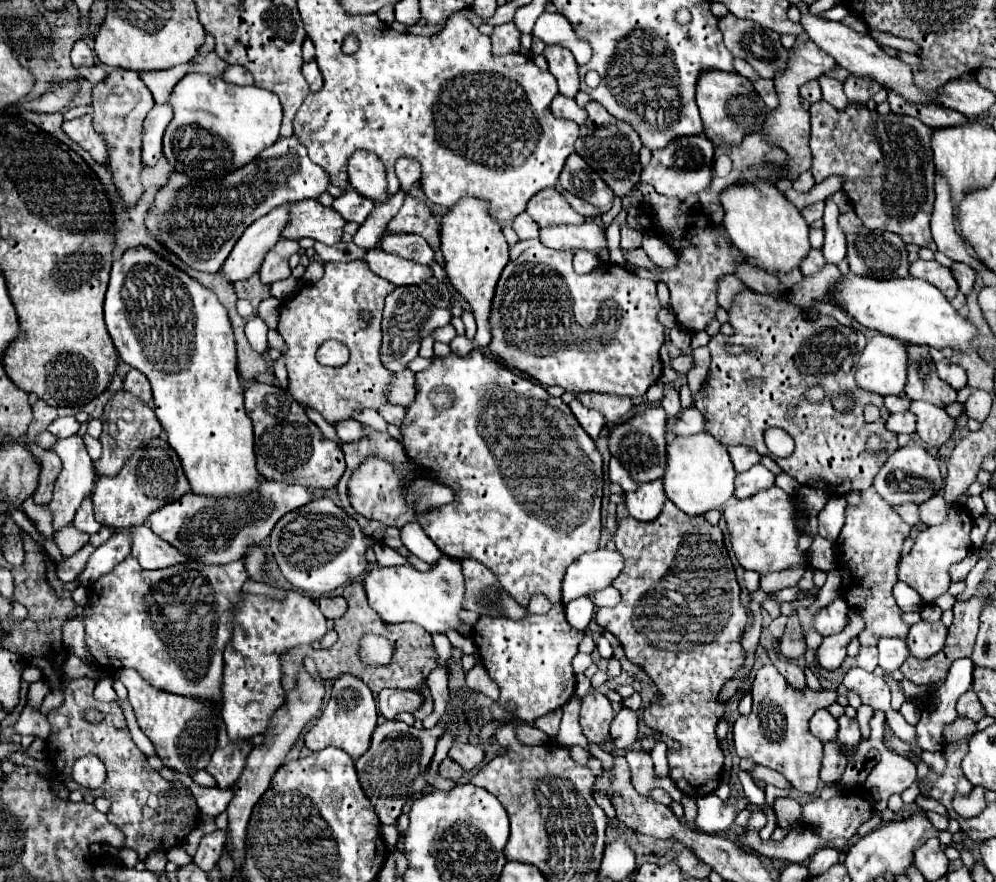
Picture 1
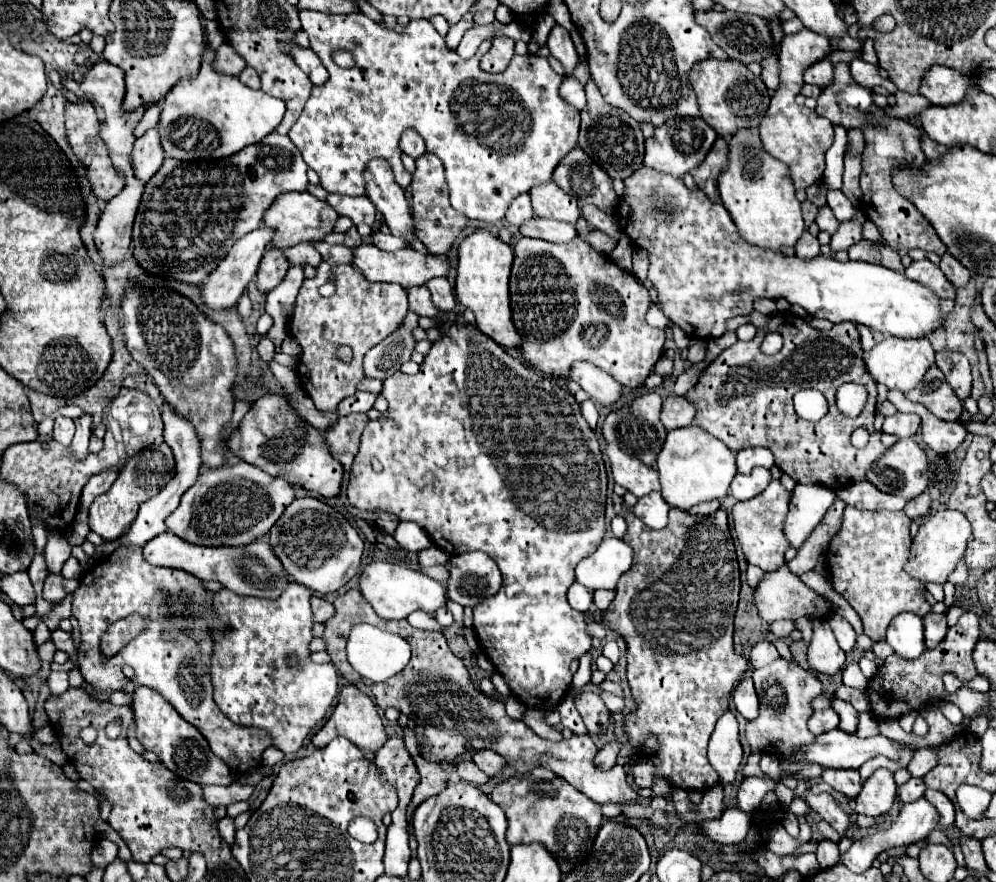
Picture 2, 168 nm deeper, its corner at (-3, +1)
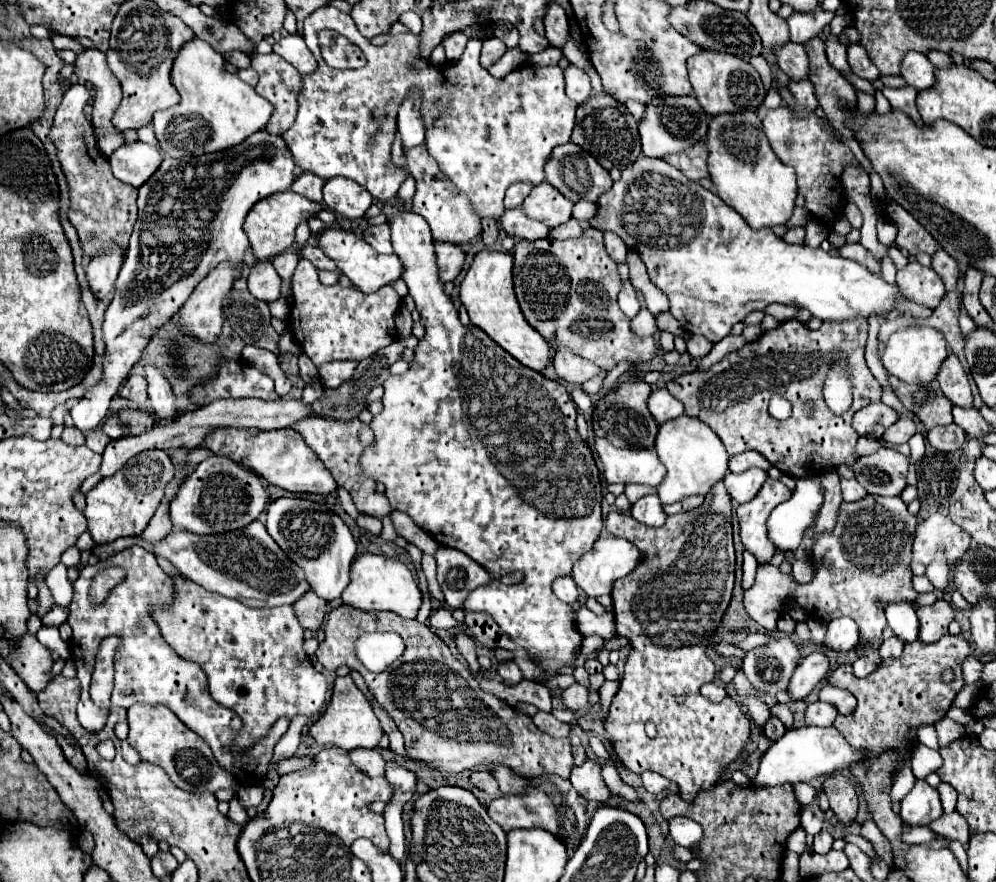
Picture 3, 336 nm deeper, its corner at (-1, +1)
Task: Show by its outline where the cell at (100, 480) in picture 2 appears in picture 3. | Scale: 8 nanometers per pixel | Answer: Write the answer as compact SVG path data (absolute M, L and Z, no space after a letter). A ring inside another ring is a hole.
M282 397L278 401L260 401L260 399L220 399L214 401L206 407L200 407L196 411L188 411L184 415L180 415L176 421L168 423L168 425L156 425L152 429L148 429L146 433L140 435L132 435L132 437L122 437L122 439L114 439L108 443L104 455L102 455L102 467L100 467L100 475L108 477L114 475L118 469L122 469L122 465L138 455L140 451L148 451L148 449L178 449L180 445L186 449L196 449L204 437L212 431L212 429L220 429L220 427L252 427L252 429L260 429L260 431L274 431L274 429L284 429L294 425L300 419L312 417L312 409L310 405L302 403L300 399L292 399L292 397Z

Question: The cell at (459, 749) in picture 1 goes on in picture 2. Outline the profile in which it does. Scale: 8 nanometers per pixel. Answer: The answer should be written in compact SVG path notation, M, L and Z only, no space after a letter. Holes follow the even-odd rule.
M480 749L480 751L472 753L472 761L478 765L478 769L482 769L490 777L494 777L506 765L504 757L500 757L498 753L494 753L490 749Z

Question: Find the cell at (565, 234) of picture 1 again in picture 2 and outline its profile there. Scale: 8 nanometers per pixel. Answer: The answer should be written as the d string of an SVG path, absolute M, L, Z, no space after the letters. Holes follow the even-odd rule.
M534 217L526 221L520 229L522 235L534 237L534 239L544 239L550 243L568 243L576 239L576 227L564 221L554 221L554 219L540 219Z

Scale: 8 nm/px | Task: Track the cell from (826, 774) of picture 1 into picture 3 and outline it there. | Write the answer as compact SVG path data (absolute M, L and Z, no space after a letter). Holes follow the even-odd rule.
M834 773L824 781L824 793L830 799L830 809L838 823L852 825L858 815L858 795L852 781L842 773Z

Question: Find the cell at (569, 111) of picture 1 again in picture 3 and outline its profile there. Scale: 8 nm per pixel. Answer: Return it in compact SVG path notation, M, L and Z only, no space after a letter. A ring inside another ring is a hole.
M570 65L566 71L566 95L576 101L582 103L588 95L590 95L590 77L576 65Z

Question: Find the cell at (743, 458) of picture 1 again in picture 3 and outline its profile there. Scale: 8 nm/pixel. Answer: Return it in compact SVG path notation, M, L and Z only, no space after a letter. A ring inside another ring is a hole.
M744 451L740 455L730 457L730 461L728 461L728 469L732 473L742 473L742 471L746 471L750 467L760 467L760 469L768 471L770 463L760 453L756 453L756 451Z

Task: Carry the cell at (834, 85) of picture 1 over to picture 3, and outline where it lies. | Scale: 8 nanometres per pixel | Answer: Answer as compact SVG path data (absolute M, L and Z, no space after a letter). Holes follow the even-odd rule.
M788 41L786 45L782 47L776 47L774 49L774 55L776 55L776 63L778 67L794 81L800 81L800 79L806 79L808 73L810 73L810 63L808 63L808 55L804 51L804 45L798 45L798 43L792 43Z

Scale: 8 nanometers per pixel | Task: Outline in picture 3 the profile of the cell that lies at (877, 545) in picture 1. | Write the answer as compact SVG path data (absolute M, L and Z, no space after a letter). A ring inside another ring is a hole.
M866 495L852 503L842 503L836 527L828 533L816 533L812 543L812 567L814 579L810 583L796 583L789 575L780 573L772 565L760 565L754 585L744 593L744 607L748 615L766 631L776 631L776 621L780 611L784 609L786 599L798 603L810 617L824 619L824 623L838 619L838 617L852 617L860 627L862 641L876 641L882 637L882 629L886 627L884 609L880 603L914 603L916 591L912 587L912 541L916 533L916 515L910 515L906 503L896 497L882 497L882 495Z

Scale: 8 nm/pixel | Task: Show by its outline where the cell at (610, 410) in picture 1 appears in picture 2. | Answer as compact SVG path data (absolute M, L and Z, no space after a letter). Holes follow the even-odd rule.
M580 361L574 365L570 379L576 381L582 391L586 391L590 399L602 407L610 407L622 397L622 385L618 385L618 381L614 381L608 373L602 373L596 365Z

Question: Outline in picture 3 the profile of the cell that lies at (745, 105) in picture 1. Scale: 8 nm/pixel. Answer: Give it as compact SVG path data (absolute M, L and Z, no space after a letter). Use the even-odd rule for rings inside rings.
M700 51L688 59L688 75L694 93L708 115L758 109L766 97L758 71L744 59L724 51Z

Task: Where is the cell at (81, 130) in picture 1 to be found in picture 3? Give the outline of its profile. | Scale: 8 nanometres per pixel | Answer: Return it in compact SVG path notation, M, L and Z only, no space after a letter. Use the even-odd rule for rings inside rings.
M76 83L66 91L56 111L54 125L50 129L50 141L56 145L58 161L62 165L70 189L68 221L78 233L84 257L92 259L104 253L104 249L108 249L112 243L116 243L124 251L128 249L128 239L132 235L138 213L138 191L112 175L108 159L100 153L94 129L84 115L84 107L88 105L88 101L90 97L84 85Z

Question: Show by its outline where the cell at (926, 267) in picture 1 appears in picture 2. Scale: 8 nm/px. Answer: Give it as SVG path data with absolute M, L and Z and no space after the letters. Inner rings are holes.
M928 259L912 261L912 265L906 267L906 277L934 289L934 293L938 293L942 299L954 299L956 297L954 285L950 285L950 281L942 273L942 269L938 269L938 265L934 265Z

